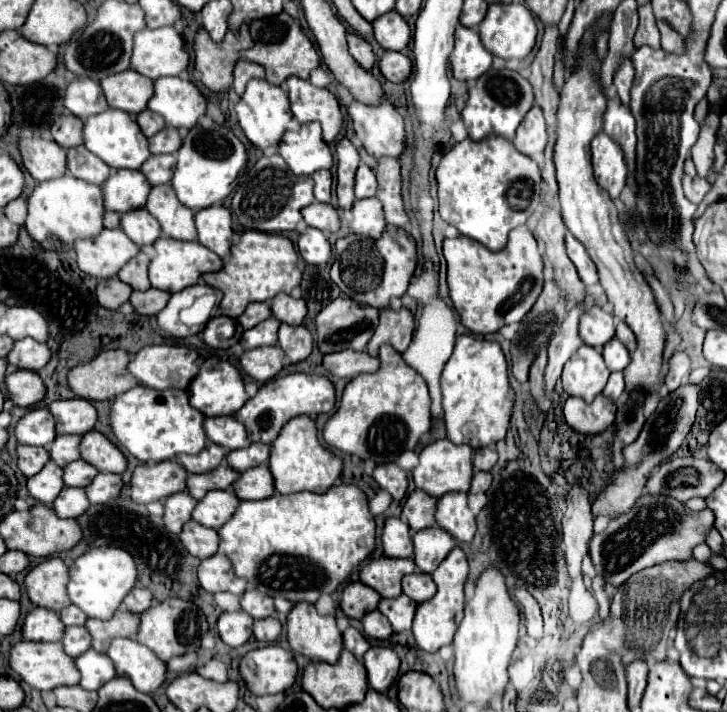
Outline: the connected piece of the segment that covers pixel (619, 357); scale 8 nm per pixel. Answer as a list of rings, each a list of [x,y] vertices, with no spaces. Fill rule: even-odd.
[[[612,338],[604,346],[602,356],[604,356],[610,370],[624,370],[630,364],[630,352],[624,348],[624,344],[618,338]]]

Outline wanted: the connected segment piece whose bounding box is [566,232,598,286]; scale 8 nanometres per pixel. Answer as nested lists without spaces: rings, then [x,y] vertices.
[[[570,232],[566,234],[566,252],[568,252],[570,260],[574,262],[574,266],[578,268],[578,274],[580,274],[582,282],[584,282],[586,286],[596,284],[596,282],[598,282],[596,266],[594,266],[592,258],[588,256],[588,252],[584,250],[584,246],[582,246]]]

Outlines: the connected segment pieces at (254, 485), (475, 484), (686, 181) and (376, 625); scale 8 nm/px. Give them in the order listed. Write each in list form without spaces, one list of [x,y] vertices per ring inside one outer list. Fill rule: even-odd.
[[[260,464],[242,472],[240,478],[232,484],[232,490],[240,500],[264,500],[272,496],[274,478],[268,470],[268,464]]]
[[[474,472],[472,476],[472,482],[470,482],[470,492],[476,494],[476,492],[486,492],[492,484],[492,476],[490,472]]]
[[[684,176],[682,178],[682,184],[684,184],[684,194],[686,194],[686,198],[690,200],[690,202],[694,202],[694,204],[700,204],[702,200],[704,200],[704,196],[710,192],[710,184],[704,180],[704,178],[688,178],[688,176]]]
[[[378,610],[368,612],[368,614],[360,620],[360,624],[362,624],[362,632],[364,632],[366,636],[370,636],[370,638],[384,640],[384,638],[388,638],[388,636],[392,634],[390,622],[388,622]]]

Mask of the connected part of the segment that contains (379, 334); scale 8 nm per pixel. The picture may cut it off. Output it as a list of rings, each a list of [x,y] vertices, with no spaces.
[[[406,308],[380,310],[380,324],[376,326],[374,336],[370,338],[366,352],[370,356],[378,356],[378,348],[382,344],[390,344],[396,352],[404,352],[414,336],[414,318]]]

